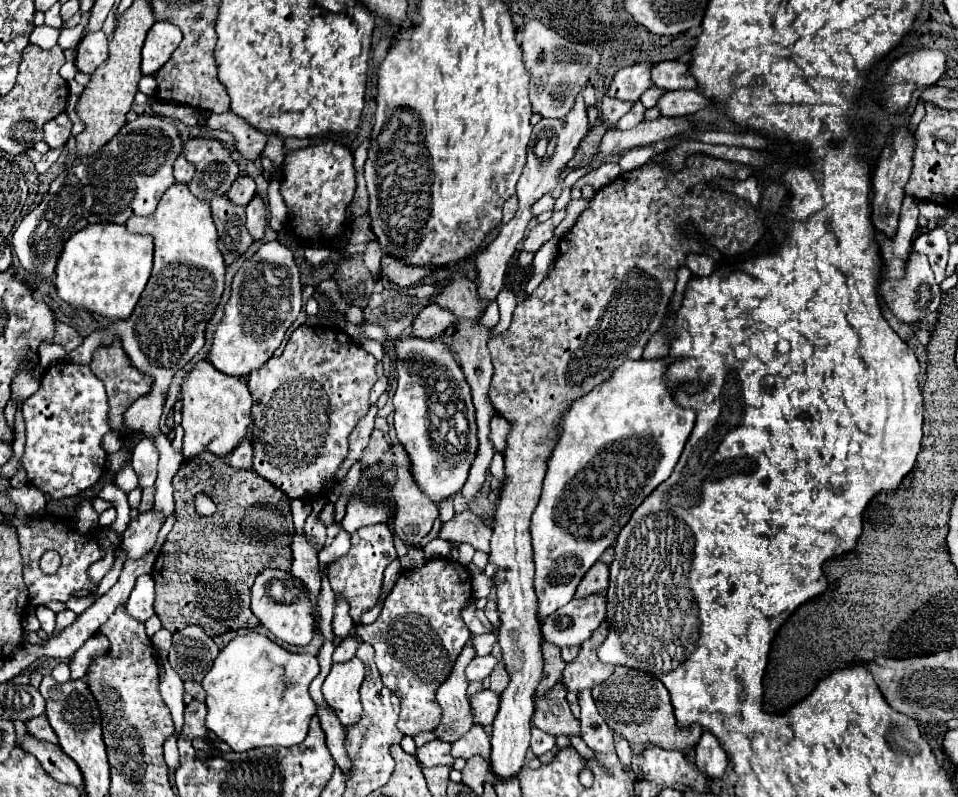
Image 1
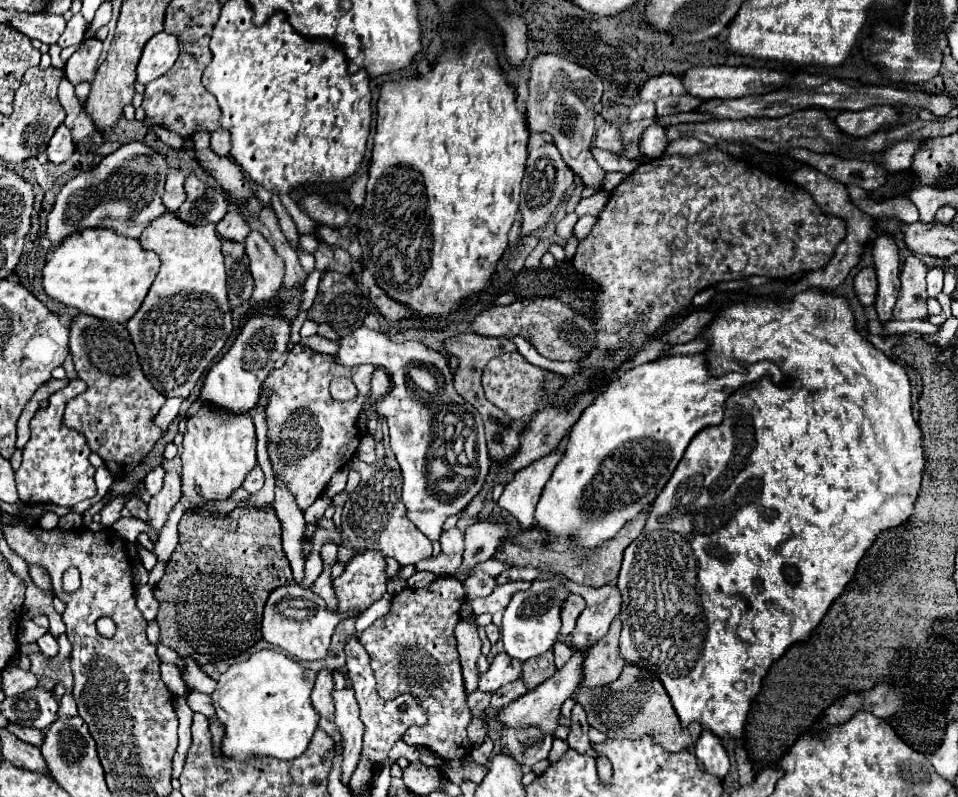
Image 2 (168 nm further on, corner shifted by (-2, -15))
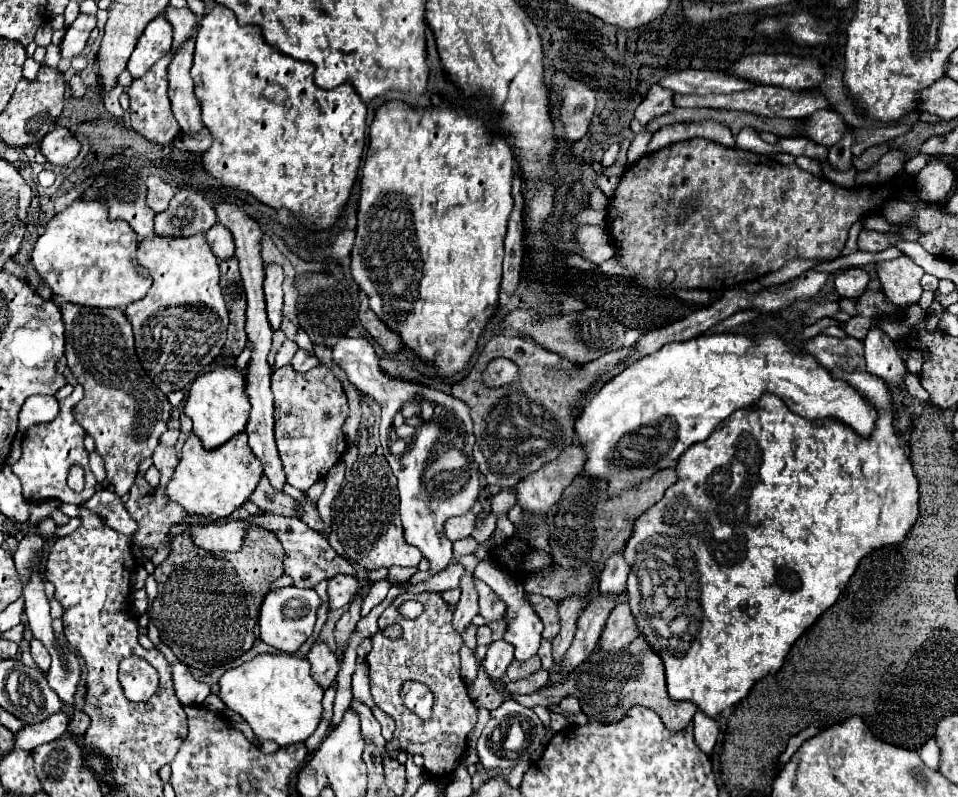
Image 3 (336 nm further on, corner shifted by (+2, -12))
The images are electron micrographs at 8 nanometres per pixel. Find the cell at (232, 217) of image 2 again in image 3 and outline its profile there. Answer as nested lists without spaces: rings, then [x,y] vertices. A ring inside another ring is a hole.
[[[220,222],[214,224],[208,232],[206,232],[206,242],[210,244],[212,248],[212,254],[218,258],[218,260],[228,260],[234,256],[234,240],[232,240],[232,234],[228,232],[228,228],[224,228]]]

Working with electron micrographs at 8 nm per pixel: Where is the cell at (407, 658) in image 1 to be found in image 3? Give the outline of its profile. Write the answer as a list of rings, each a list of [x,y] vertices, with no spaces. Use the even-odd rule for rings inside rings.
[[[422,592],[422,594],[400,594],[394,602],[382,612],[378,620],[378,632],[372,636],[372,650],[366,656],[370,668],[370,694],[374,704],[382,708],[396,720],[396,730],[386,744],[386,752],[408,752],[420,754],[424,758],[424,770],[440,778],[440,774],[452,774],[462,760],[466,750],[466,738],[476,724],[476,706],[468,696],[466,684],[460,676],[460,658],[458,650],[464,644],[460,634],[452,628],[452,610],[442,600],[440,592]],[[404,600],[418,600],[424,606],[424,614],[416,620],[404,618],[398,608]],[[398,624],[404,634],[402,638],[384,638],[382,630]],[[416,680],[426,684],[434,694],[432,718],[424,724],[418,716],[412,716],[400,698],[400,688],[404,682]]]

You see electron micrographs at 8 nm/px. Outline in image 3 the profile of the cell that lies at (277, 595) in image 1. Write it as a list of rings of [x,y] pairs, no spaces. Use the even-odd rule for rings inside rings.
[[[278,588],[268,592],[262,610],[260,610],[260,636],[262,642],[268,646],[274,646],[280,652],[292,654],[296,652],[306,638],[314,632],[314,624],[316,624],[316,608],[320,606],[320,598],[316,594],[316,590],[310,588]]]

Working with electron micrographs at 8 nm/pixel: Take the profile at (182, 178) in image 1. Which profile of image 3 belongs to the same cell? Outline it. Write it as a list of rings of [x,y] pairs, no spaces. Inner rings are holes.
[[[150,174],[146,178],[146,204],[154,212],[164,212],[174,194],[176,194],[176,190],[170,184],[162,182],[156,174]]]

